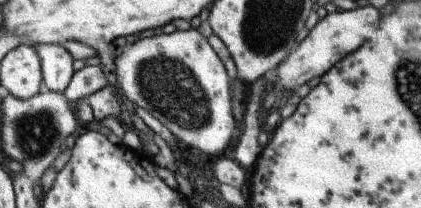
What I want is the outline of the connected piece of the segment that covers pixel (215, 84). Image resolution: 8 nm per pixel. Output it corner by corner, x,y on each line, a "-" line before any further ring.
197,29
153,34
124,46
113,59
117,84
126,100
147,110
193,152
218,156
230,140
234,118
227,72

